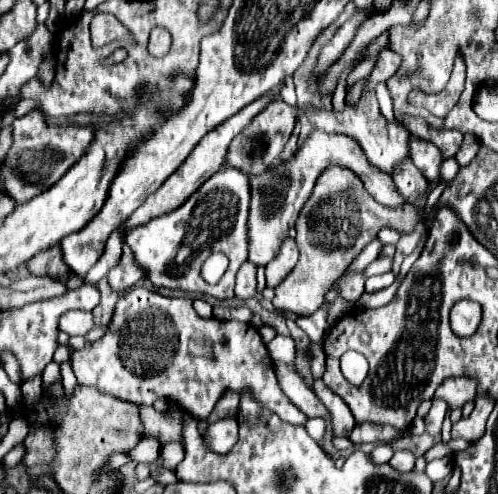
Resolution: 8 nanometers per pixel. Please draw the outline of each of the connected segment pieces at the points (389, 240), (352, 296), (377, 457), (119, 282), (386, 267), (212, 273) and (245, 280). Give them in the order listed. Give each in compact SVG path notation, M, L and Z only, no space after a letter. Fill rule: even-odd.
M381 228L381 232L377 234L377 240L385 246L385 244L397 244L399 242L399 232L391 230L391 228Z
M351 274L347 278L339 278L337 280L339 288L341 288L341 298L347 300L347 302L357 302L363 294L363 284L365 284L365 278L361 274Z
M381 444L381 446L377 446L377 448L371 452L371 458L373 458L373 462L377 462L377 464L389 462L391 456L393 456L393 450L391 450L391 446L387 446L387 444Z
M123 242L122 250L119 264L113 266L113 268L107 272L109 286L111 286L111 290L115 290L115 292L129 290L131 286L135 286L135 284L143 278L143 272L141 272L139 266L135 264L134 254L125 242Z
M378 258L369 264L363 274L366 278L369 278L374 275L379 275L385 272L392 270L393 260L390 258Z
M211 254L203 264L203 278L207 278L207 282L219 282L217 278L221 278L225 270L227 270L225 254Z
M247 260L237 272L235 296L241 300L247 300L247 298L253 298L255 294L257 294L257 266L253 266L253 262Z

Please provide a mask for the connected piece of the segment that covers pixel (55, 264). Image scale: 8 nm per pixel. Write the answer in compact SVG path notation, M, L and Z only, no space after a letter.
M57 244L57 246L51 246L49 250L45 250L45 252L37 254L37 256L33 256L25 266L27 266L27 270L29 270L31 274L59 278L59 282L65 282L65 286L67 286L69 290L75 290L77 286L83 284L81 280L75 280L75 278L71 276L71 270L63 264L59 244Z

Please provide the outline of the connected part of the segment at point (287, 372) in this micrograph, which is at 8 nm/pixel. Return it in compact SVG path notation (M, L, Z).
M275 364L275 374L281 382L281 388L285 394L289 394L289 398L307 414L307 416L321 416L325 418L327 424L329 422L329 412L321 406L321 402L317 400L317 394L313 394L311 388L305 386L305 382L299 378L297 372L293 372L291 366L287 364Z

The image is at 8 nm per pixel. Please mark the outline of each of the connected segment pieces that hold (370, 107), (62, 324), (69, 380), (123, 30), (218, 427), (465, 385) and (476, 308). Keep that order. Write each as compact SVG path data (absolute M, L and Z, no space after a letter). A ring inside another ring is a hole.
M361 96L361 100L357 102L355 108L351 106L345 106L345 110L341 114L333 114L333 112L307 112L307 118L311 118L311 122L315 124L317 130L323 130L323 132L335 132L335 134L347 134L347 136L353 136L365 156L369 158L371 164L375 164L379 170L387 172L387 174L393 174L393 170L405 160L409 158L409 132L403 130L401 126L397 126L395 122L387 124L385 118L381 116L379 112L379 104L375 98L369 98L365 100Z
M67 312L59 320L59 328L69 336L85 336L93 330L93 312Z
M61 364L61 374L63 374L63 388L65 389L65 398L63 401L68 401L75 386L77 386L77 378L71 370L69 364Z
M97 12L91 21L91 44L93 48L101 48L119 38L133 38L131 30L123 26L113 14Z
M221 418L219 422L207 424L203 444L217 454L227 454L237 442L237 418Z
M449 378L437 388L435 398L445 400L451 410L461 408L465 402L475 400L475 382L471 378Z
M461 300L451 310L451 328L457 336L472 336L481 324L481 306L473 300Z

